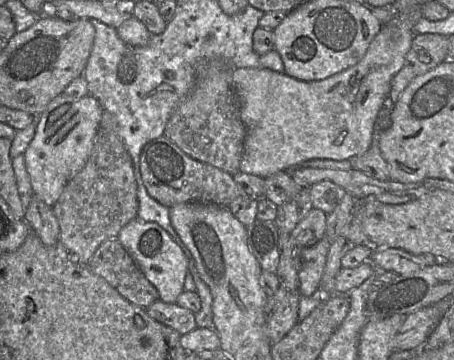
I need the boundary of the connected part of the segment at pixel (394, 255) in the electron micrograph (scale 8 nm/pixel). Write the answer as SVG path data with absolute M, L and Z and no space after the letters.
M375 248L370 260L378 270L410 274L437 263L433 255L414 255L400 248Z

